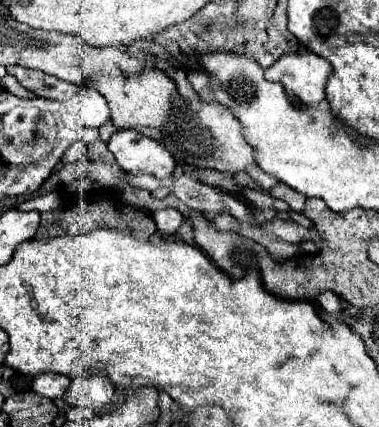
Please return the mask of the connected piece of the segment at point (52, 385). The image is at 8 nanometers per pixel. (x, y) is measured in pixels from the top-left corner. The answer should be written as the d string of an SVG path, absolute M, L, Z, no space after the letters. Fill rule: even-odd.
M41 373L33 379L33 391L43 395L43 397L49 397L49 399L59 399L63 397L65 389L69 385L69 377L65 375L57 375L57 373Z

